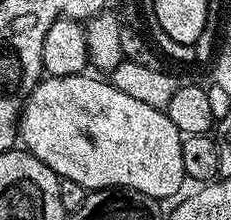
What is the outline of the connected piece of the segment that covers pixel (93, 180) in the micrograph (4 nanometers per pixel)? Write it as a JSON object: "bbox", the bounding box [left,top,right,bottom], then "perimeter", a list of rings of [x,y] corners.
{"bbox":[18,75,187,199],"perimeter":[[[91,75],[67,77],[43,76],[38,86],[26,97],[18,118],[18,137],[27,153],[36,155],[58,178],[67,177],[80,183],[88,191],[96,189],[135,189],[149,197],[167,199],[173,193],[181,194],[182,181],[187,180],[180,147],[184,134],[168,119],[165,111],[148,107],[116,91],[109,80]]]}

